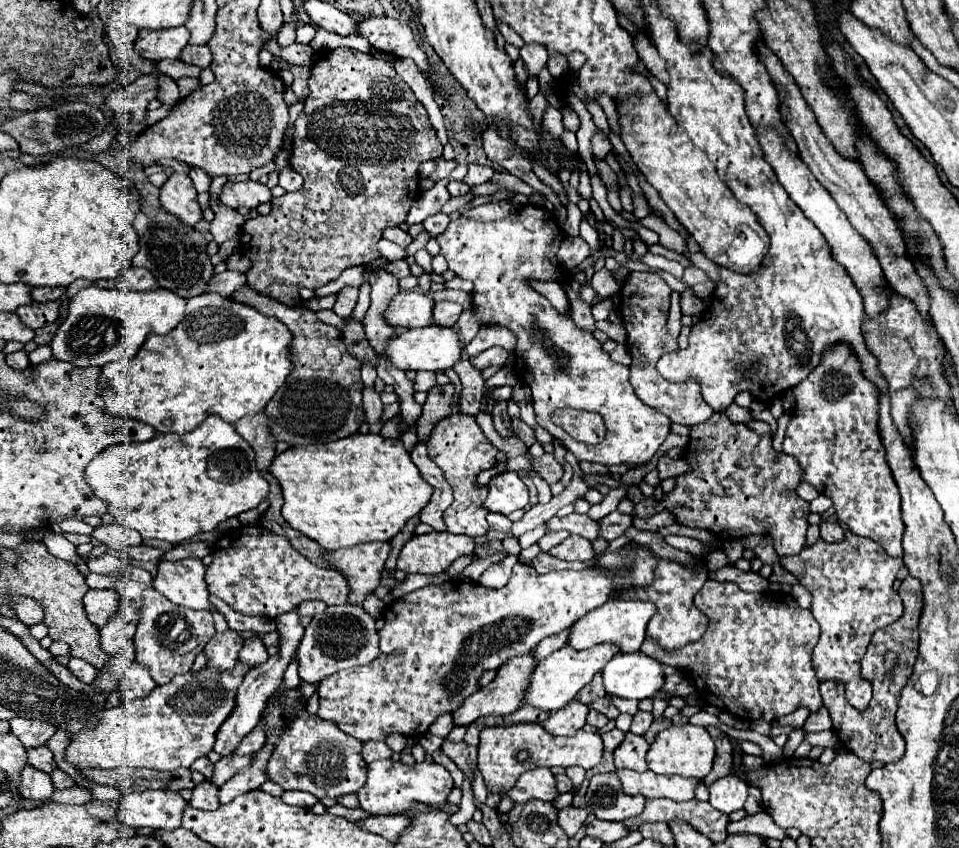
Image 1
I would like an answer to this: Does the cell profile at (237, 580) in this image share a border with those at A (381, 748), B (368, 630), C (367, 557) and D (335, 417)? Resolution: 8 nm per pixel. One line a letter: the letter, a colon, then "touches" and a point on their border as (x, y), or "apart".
A: apart
B: touches (337, 604)
C: touches (346, 581)
D: apart

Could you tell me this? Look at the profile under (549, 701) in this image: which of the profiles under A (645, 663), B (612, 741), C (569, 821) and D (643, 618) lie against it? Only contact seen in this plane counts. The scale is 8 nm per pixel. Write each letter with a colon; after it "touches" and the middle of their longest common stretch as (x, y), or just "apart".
A: touches (610, 659)
B: apart
C: apart
D: touches (595, 645)

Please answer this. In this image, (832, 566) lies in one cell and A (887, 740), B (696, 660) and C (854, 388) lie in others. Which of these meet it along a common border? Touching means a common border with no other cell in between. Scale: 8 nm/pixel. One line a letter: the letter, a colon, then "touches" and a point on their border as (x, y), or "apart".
A: touches (860, 663)
B: touches (816, 644)
C: touches (876, 543)

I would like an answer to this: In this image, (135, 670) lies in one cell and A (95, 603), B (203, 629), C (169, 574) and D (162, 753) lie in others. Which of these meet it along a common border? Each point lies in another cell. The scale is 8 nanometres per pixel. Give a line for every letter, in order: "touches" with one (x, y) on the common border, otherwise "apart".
A: apart
B: touches (148, 671)
C: apart
D: touches (149, 693)

